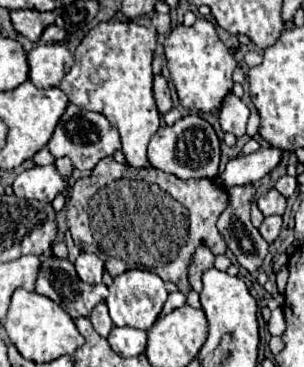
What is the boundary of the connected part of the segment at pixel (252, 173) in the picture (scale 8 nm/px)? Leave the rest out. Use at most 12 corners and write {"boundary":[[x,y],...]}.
{"boundary":[[279,149],[229,159],[219,177],[227,187],[255,183],[279,161]]}

